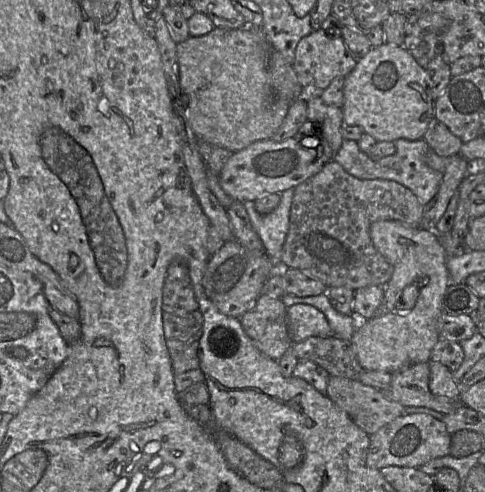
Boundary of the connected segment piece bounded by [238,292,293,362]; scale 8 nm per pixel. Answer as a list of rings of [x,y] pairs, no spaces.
[[[263,292],[250,311],[238,318],[245,333],[266,356],[276,360],[292,347],[287,307],[280,298]]]

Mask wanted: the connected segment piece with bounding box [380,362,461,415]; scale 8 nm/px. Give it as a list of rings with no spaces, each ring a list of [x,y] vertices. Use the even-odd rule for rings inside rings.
[[[416,363],[392,373],[389,386],[380,391],[386,399],[404,407],[425,407],[444,415],[461,404],[460,400],[434,395],[429,389],[429,379],[429,363]]]

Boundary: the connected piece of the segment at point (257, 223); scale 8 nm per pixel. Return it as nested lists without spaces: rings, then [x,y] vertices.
[[[290,188],[280,194],[279,205],[275,210],[265,215],[256,211],[254,201],[242,202],[254,231],[264,244],[266,254],[278,265],[289,231],[290,212],[295,189]]]

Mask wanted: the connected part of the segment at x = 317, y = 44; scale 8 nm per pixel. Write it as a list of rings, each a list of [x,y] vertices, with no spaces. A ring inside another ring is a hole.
[[[322,28],[303,37],[295,50],[294,70],[307,92],[321,92],[337,77],[346,77],[355,68],[358,59],[352,54],[341,36],[329,34]]]

